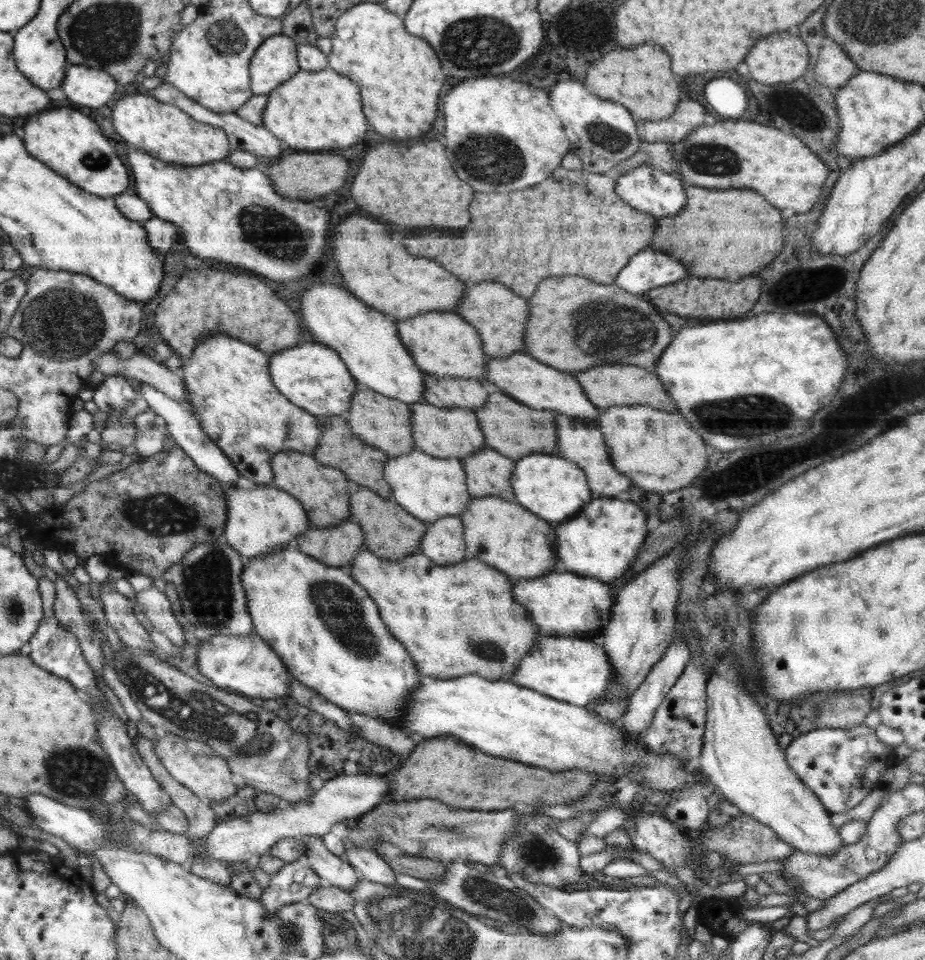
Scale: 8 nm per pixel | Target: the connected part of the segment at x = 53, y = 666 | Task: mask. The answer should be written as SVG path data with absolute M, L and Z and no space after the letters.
M53 616L48 620L44 620L43 624L36 631L35 638L31 639L31 643L28 644L32 650L30 650L29 656L40 668L47 669L48 672L55 673L56 676L66 678L66 662L68 660L84 660L83 652L80 648L79 640L69 630L66 630Z

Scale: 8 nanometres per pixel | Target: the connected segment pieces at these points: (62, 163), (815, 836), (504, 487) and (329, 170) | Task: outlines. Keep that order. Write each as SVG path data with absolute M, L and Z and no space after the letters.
M56 108L44 112L32 120L24 120L24 144L33 157L43 161L55 169L60 176L67 178L72 184L79 185L86 192L96 196L114 197L122 195L128 188L128 170L104 138L96 122L88 116L70 110L70 108Z
M720 657L715 662L714 672L707 680L707 715L704 729L704 746L700 752L697 769L708 783L717 788L719 794L730 804L738 807L743 814L770 827L784 842L800 852L830 856L838 852L845 842L837 828L831 824L830 814L820 804L820 800L804 786L792 772L780 752L778 738L774 736L768 723L766 712L758 705L756 697L746 689L739 668L730 666L728 657Z
M489 447L462 459L466 484L470 496L496 496L515 502L511 476L515 461Z
M292 154L282 160L277 160L272 165L262 167L272 181L275 191L283 197L292 200L314 200L322 194L328 194L330 190L336 190L344 184L350 164L346 158L336 154Z

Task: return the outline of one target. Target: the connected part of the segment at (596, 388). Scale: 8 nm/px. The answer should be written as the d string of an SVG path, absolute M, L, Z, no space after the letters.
M598 365L590 370L570 372L580 383L584 396L599 410L616 405L644 404L664 412L676 412L676 405L668 396L663 382L656 373L634 365Z

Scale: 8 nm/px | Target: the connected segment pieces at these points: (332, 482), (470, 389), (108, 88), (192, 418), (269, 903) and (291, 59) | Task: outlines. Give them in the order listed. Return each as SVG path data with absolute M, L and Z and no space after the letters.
M285 450L272 457L272 485L291 494L302 503L309 522L317 528L330 528L349 520L349 487L352 482L336 467L316 462L316 457L298 451Z
M423 373L423 400L438 408L462 407L482 408L488 399L488 392L480 381L460 376L445 376L440 378L430 373Z
M72 65L63 82L60 94L66 94L70 100L92 108L104 106L118 90L116 79L111 73L88 68L87 65Z
M137 380L140 386L140 396L148 404L149 407L152 407L157 415L165 418L167 424L167 432L170 434L170 439L173 442L173 445L180 447L190 458L193 460L193 463L204 472L210 473L218 482L228 488L230 486L235 486L238 482L239 474L238 471L232 466L230 459L214 444L209 436L204 432L204 429L201 427L200 420L196 415L192 414L190 408L184 406L166 394L156 390L154 386L150 386L145 382Z
M305 858L285 863L270 884L262 891L260 899L267 915L277 913L284 905L304 901L323 881L309 868L304 866Z
M283 33L271 36L250 61L251 91L254 95L268 95L300 70L296 42Z

